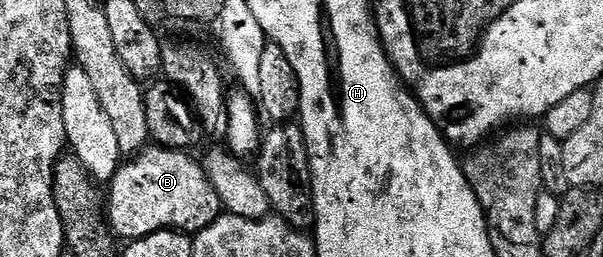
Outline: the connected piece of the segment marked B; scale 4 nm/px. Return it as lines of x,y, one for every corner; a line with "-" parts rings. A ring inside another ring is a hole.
152,144
121,165
106,190
106,221
117,239
145,238
159,230
199,232
220,217
222,207
218,192
211,186
203,165
197,159
195,162
190,155
182,150
165,150
162,146

